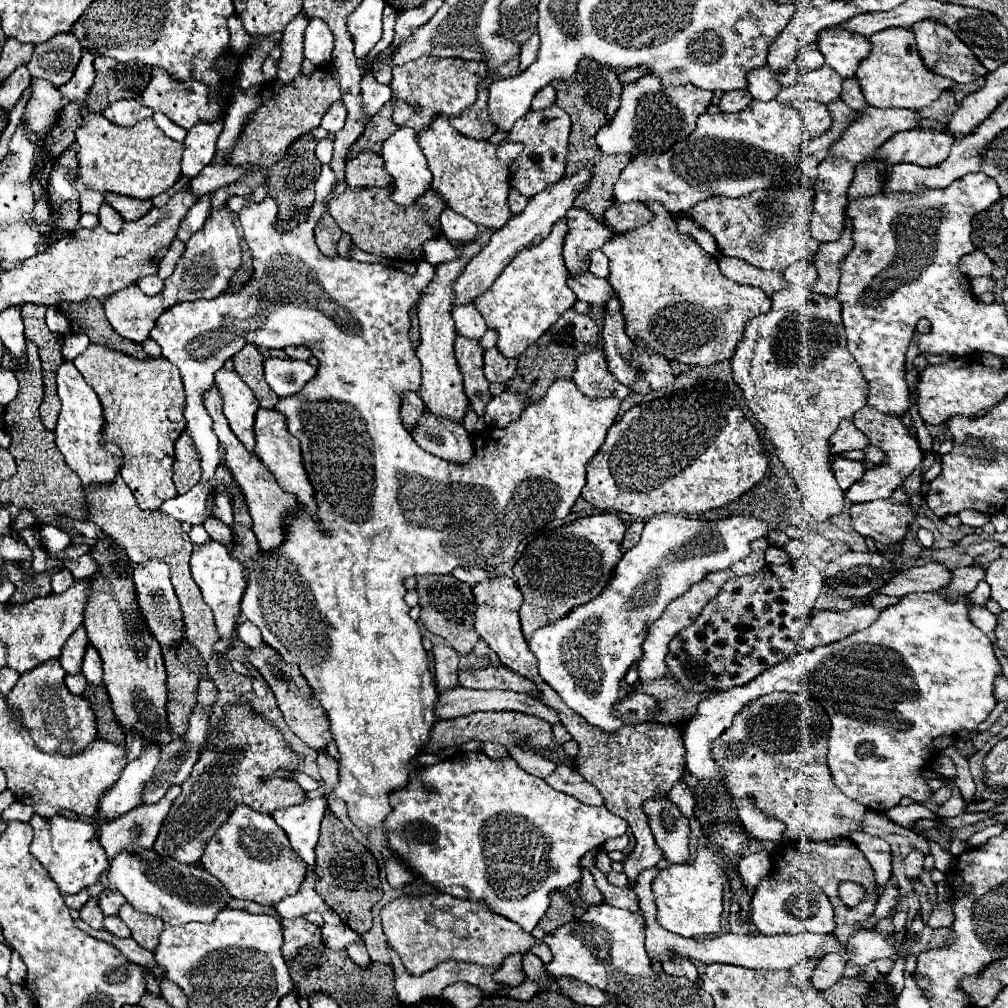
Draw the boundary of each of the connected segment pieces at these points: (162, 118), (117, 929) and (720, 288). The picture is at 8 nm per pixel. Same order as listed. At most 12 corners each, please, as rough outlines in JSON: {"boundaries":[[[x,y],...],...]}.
{"boundaries":[[[154,113],[154,121],[170,139],[182,141],[186,129],[170,121],[162,113]],[[118,915],[104,919],[104,929],[116,937],[130,937]],[[662,205],[602,247],[628,337],[688,365],[730,359],[770,311]]]}

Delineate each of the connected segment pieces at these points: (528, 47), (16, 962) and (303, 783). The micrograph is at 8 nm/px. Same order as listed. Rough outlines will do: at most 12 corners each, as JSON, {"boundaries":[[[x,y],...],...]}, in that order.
{"boundaries":[[[534,33],[520,49],[520,67],[536,61],[540,35]],[[16,951],[6,977],[10,983],[24,983],[26,965]],[[276,771],[279,777],[294,779],[304,791],[313,791],[319,783],[302,772]]]}

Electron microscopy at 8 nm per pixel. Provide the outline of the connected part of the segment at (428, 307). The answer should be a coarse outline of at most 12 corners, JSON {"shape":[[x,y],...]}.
{"shape":[[468,259],[436,265],[418,305],[420,397],[460,421],[452,283]]}

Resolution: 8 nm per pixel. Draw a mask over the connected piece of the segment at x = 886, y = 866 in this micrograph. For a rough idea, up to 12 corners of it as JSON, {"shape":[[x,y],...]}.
{"shape":[[864,831],[848,835],[870,861],[876,895],[892,875],[890,845]]}

